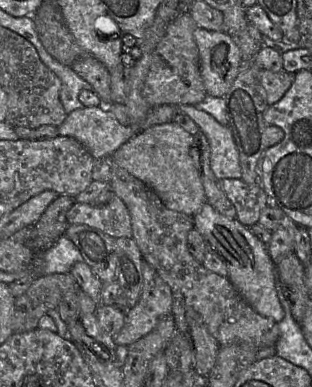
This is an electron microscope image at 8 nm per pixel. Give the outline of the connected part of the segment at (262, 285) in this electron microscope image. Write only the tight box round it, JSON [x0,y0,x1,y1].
[193,203,284,324]

